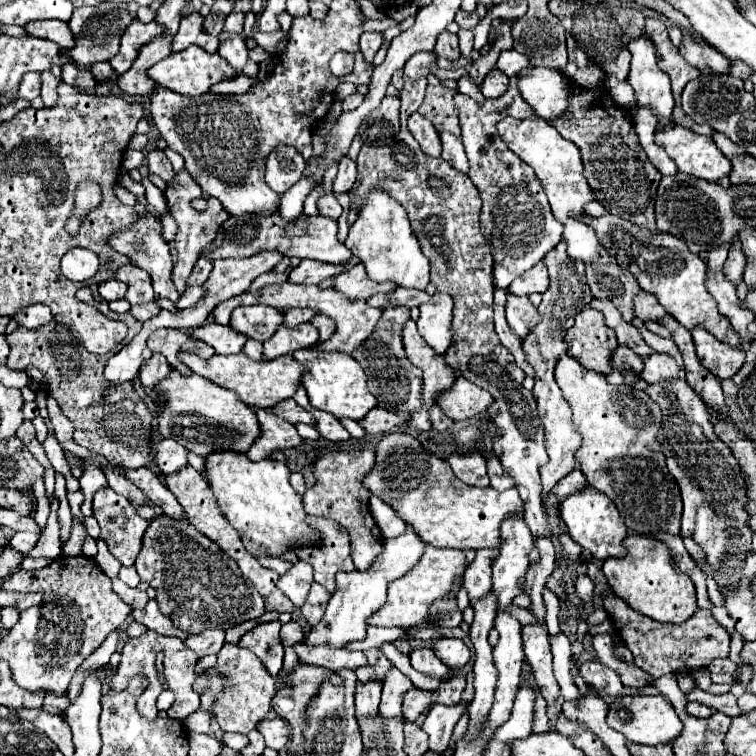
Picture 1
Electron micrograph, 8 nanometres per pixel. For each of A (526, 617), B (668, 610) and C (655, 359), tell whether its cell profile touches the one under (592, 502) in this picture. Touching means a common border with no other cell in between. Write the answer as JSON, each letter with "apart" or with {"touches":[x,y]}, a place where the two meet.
{"A":"apart","B":{"touches":[620,555]},"C":"apart"}

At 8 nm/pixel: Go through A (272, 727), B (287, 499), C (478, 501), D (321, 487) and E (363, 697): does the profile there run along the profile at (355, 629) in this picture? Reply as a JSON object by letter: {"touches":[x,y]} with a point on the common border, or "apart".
{"A":"apart","B":"apart","C":{"touches":[417,533]},"D":{"touches":[374,560]},"E":"apart"}

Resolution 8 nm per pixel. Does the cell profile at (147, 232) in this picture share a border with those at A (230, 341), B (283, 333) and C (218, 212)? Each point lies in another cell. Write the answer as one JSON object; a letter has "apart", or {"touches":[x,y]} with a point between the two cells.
{"A":"apart","B":"apart","C":{"touches":[175,287]}}

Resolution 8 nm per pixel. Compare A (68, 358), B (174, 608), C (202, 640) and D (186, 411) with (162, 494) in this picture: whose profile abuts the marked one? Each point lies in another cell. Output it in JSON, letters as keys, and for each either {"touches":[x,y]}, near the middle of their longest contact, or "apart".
{"A":{"touches":[138,468]},"B":{"touches":[171,517]},"C":"apart","D":"apart"}

